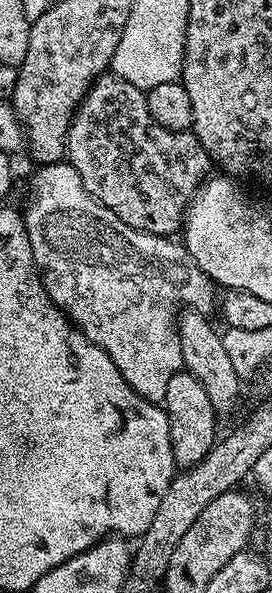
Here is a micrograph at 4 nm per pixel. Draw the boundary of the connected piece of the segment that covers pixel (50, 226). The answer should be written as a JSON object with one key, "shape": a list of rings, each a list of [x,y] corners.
{"shape":[[[68,162],[43,164],[36,170],[38,172],[33,176],[33,193],[29,196],[30,204],[27,205],[26,208],[23,208],[23,215],[25,218],[27,238],[31,242],[33,257],[41,273],[41,281],[47,290],[47,294],[61,307],[61,311],[73,321],[77,329],[95,346],[99,346],[103,349],[111,358],[111,362],[115,362],[115,366],[119,366],[119,374],[123,374],[123,378],[127,378],[131,390],[135,390],[139,395],[148,400],[154,402],[164,401],[165,395],[167,394],[167,382],[171,382],[171,378],[176,372],[182,371],[183,368],[183,350],[179,342],[179,334],[177,333],[179,309],[184,306],[186,309],[194,312],[212,313],[212,308],[214,311],[215,305],[219,300],[218,285],[215,284],[214,280],[207,274],[203,274],[203,270],[199,270],[195,258],[191,258],[191,254],[180,239],[156,236],[150,232],[135,230],[131,226],[127,226],[127,222],[123,222],[123,218],[111,214],[111,210],[107,210],[107,206],[100,204],[98,200],[83,187],[79,174],[73,164]]]}

